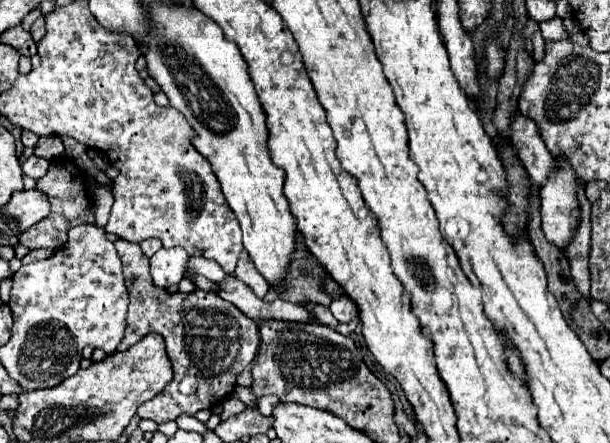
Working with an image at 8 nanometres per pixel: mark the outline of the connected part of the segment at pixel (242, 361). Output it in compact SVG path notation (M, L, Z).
M117 240L115 248L123 262L123 278L129 292L127 328L119 344L119 352L137 344L143 336L155 332L163 336L169 360L173 364L173 380L153 400L145 402L137 414L139 418L153 420L157 424L175 420L181 414L197 414L203 408L211 408L223 402L235 390L237 374L255 358L259 346L257 324L247 318L239 308L227 304L213 292L193 290L189 294L169 294L151 282L149 258L141 252L139 244Z

